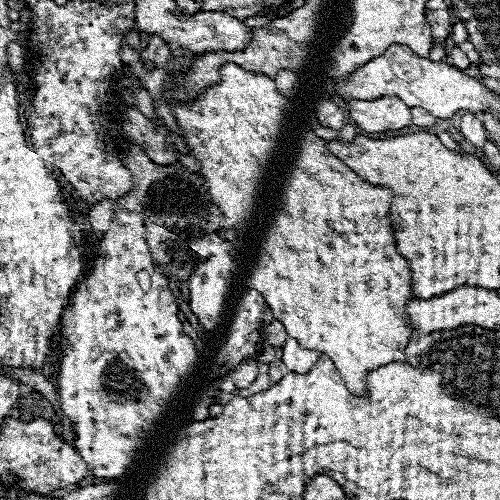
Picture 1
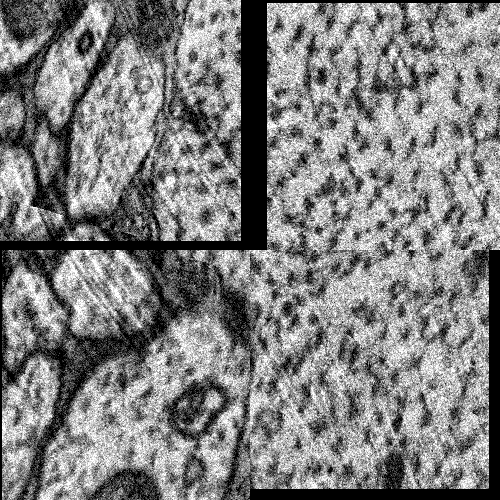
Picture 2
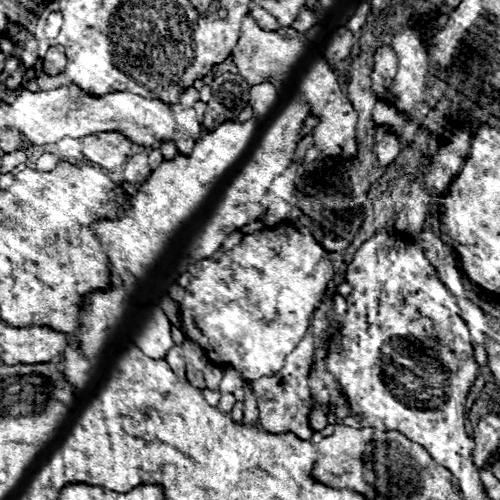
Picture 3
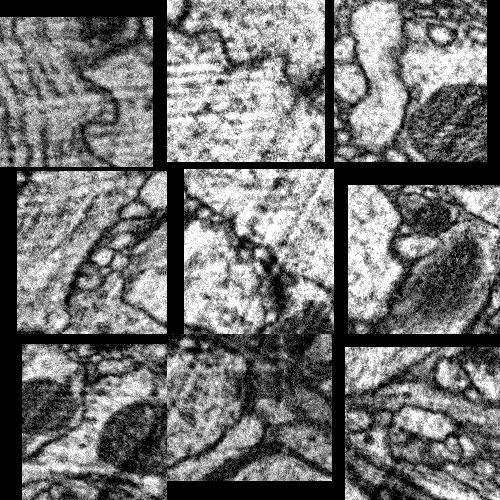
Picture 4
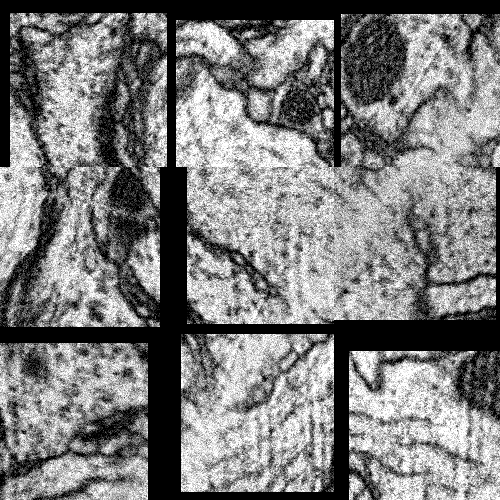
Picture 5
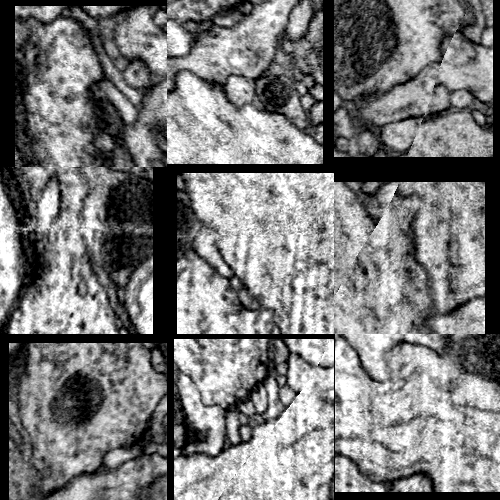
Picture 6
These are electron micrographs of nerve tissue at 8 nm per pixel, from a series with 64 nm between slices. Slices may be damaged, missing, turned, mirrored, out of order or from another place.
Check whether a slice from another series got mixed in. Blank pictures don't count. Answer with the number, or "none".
2

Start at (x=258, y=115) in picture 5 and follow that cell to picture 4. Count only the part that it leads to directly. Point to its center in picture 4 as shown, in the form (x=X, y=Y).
(x=411, y=247)

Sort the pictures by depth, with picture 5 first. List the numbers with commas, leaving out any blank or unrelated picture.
5, 1, 6, 3, 4

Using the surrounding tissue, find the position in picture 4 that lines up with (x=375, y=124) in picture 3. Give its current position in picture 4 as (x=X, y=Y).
(x=369, y=410)

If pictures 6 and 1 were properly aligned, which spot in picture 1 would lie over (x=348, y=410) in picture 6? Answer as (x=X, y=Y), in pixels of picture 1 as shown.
(x=333, y=433)

